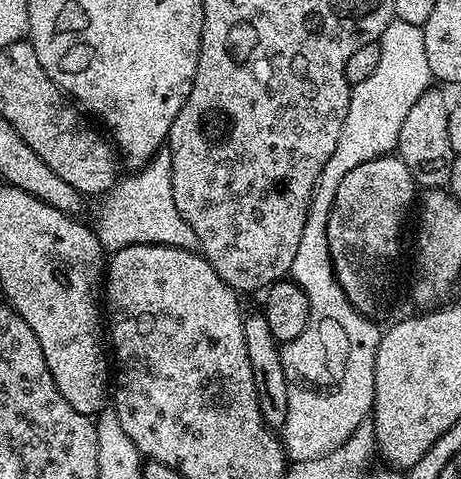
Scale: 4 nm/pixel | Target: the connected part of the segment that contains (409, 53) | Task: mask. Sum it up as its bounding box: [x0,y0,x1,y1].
[279,20,433,462]

